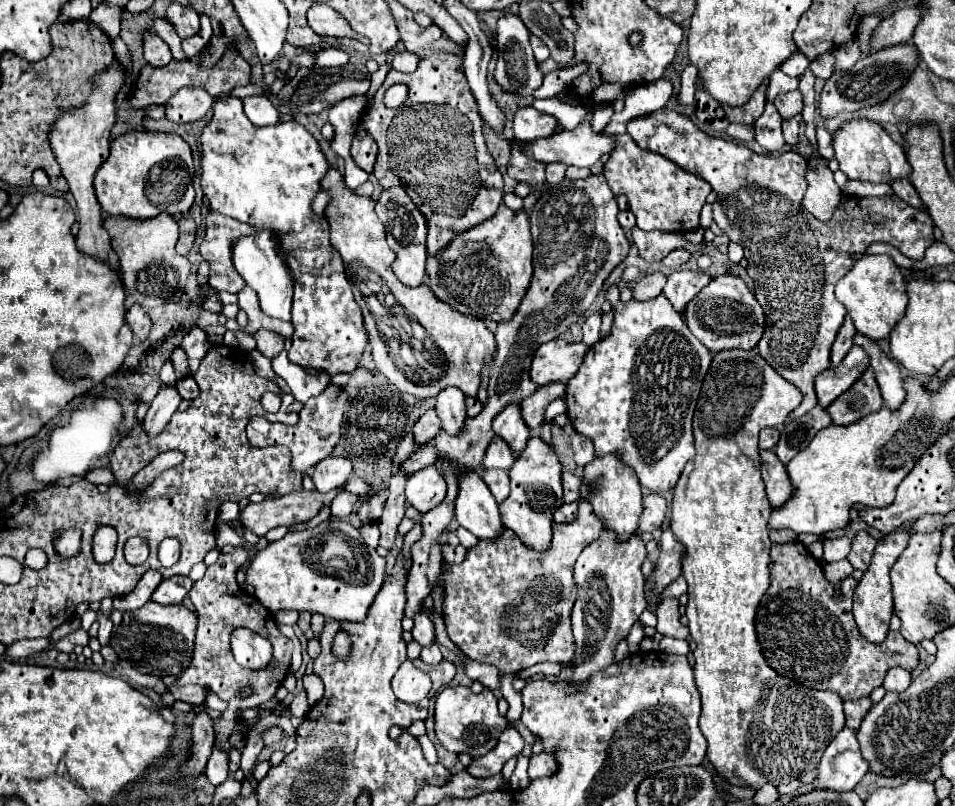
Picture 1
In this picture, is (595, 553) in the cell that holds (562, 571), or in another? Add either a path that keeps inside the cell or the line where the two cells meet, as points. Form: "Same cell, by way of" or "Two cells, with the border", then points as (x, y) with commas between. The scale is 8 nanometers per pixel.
Two cells, with the border (572, 625), (571, 615), (577, 598), (577, 586), (573, 577), (574, 566), (582, 550), (585, 550), (586, 546), (595, 542), (604, 528)

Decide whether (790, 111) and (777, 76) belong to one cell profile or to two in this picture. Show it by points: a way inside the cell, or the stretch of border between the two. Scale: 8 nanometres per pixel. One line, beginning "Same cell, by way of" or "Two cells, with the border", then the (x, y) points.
Two cells, with the border (774, 103), (774, 100), (776, 100), (776, 96), (778, 96), (778, 94), (791, 92), (798, 89)

